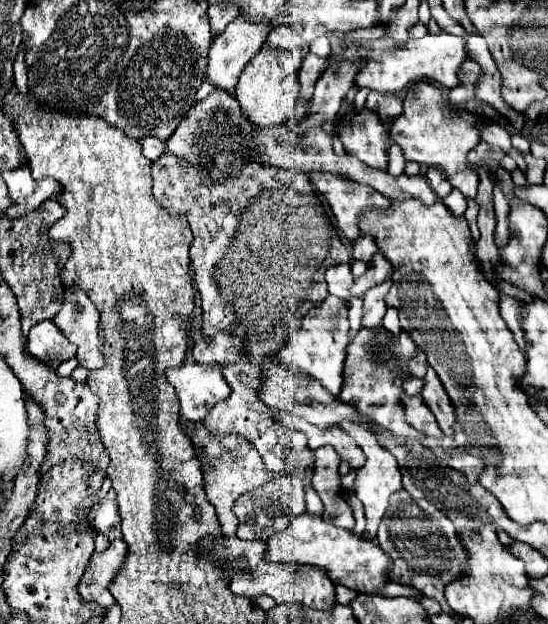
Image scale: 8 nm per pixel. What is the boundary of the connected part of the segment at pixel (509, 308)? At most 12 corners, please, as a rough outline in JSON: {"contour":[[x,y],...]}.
{"contour":[[501,294],[501,316],[525,350],[523,302]]}

